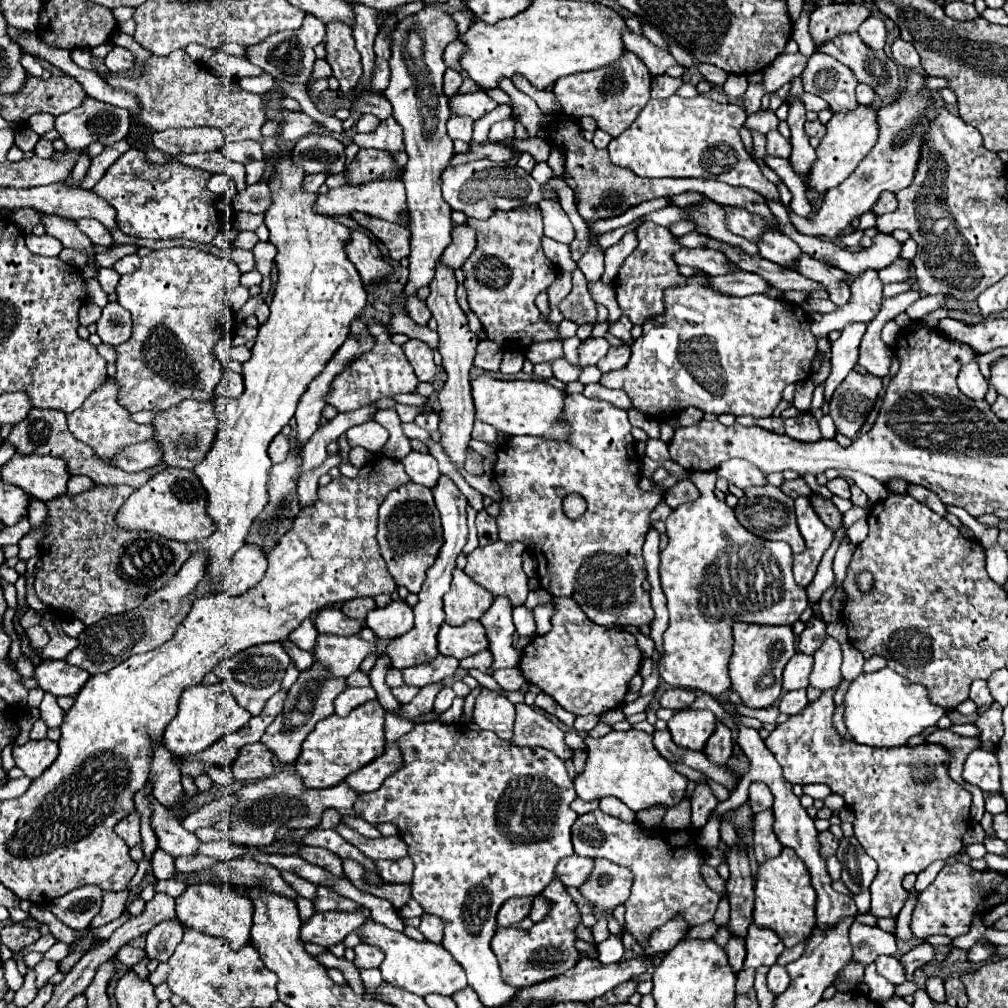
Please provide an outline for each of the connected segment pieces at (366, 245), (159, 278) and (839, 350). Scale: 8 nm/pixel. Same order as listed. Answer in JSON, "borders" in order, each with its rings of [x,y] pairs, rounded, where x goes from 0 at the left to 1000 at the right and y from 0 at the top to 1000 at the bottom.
{"borders":[[[[348,228],[348,234],[342,240],[342,250],[344,256],[352,262],[362,282],[390,270],[388,264],[376,252],[376,246],[370,242],[370,238],[358,228]]],[[[164,246],[152,248],[140,258],[140,266],[132,272],[120,274],[116,282],[118,302],[130,310],[132,329],[124,341],[114,343],[116,349],[116,371],[114,379],[118,381],[116,399],[128,409],[138,407],[166,407],[178,401],[184,395],[191,397],[209,397],[213,383],[219,377],[221,361],[213,355],[211,345],[223,329],[220,320],[227,304],[223,292],[237,282],[237,268],[229,258],[203,252],[193,246]]],[[[842,321],[836,325],[832,337],[826,339],[824,345],[824,371],[818,379],[818,395],[822,397],[826,387],[834,381],[834,377],[842,371],[842,367],[850,361],[852,339],[858,331],[860,321]]]]}

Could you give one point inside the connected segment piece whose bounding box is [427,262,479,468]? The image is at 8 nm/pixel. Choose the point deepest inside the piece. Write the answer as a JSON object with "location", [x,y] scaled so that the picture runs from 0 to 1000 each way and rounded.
{"location":[453,340]}

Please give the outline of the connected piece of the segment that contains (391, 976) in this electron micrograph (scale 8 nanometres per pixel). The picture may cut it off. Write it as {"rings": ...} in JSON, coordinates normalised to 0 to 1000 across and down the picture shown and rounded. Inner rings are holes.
{"rings":[[[364,913],[360,921],[354,923],[360,929],[362,937],[374,938],[382,944],[382,952],[378,956],[378,966],[380,972],[384,972],[390,978],[402,980],[404,984],[410,984],[414,988],[424,988],[424,986],[438,986],[438,988],[449,988],[451,984],[463,980],[463,968],[459,960],[449,952],[449,948],[438,938],[430,935],[414,935],[400,925],[390,925],[372,913]]]}

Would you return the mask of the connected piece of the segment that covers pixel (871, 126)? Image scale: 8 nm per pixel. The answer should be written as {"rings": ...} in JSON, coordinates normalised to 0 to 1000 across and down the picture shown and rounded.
{"rings":[[[850,105],[844,111],[832,111],[826,113],[826,117],[820,121],[820,133],[814,139],[814,145],[811,147],[813,159],[809,159],[803,175],[803,187],[809,192],[818,192],[822,187],[828,187],[828,183],[834,183],[856,159],[856,155],[866,147],[868,139],[872,135],[872,123],[870,123],[870,109],[866,105]]]}

